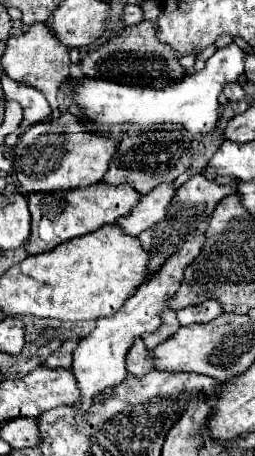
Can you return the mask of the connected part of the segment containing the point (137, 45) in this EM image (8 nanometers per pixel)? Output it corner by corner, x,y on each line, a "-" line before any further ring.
142,20
134,26
126,26
124,32
86,52
80,60
80,70
84,76
104,78
112,82
122,82
130,86
156,86
162,88
174,80
186,76
186,68
180,66
178,54
174,48
162,44
156,38
156,28
150,20

